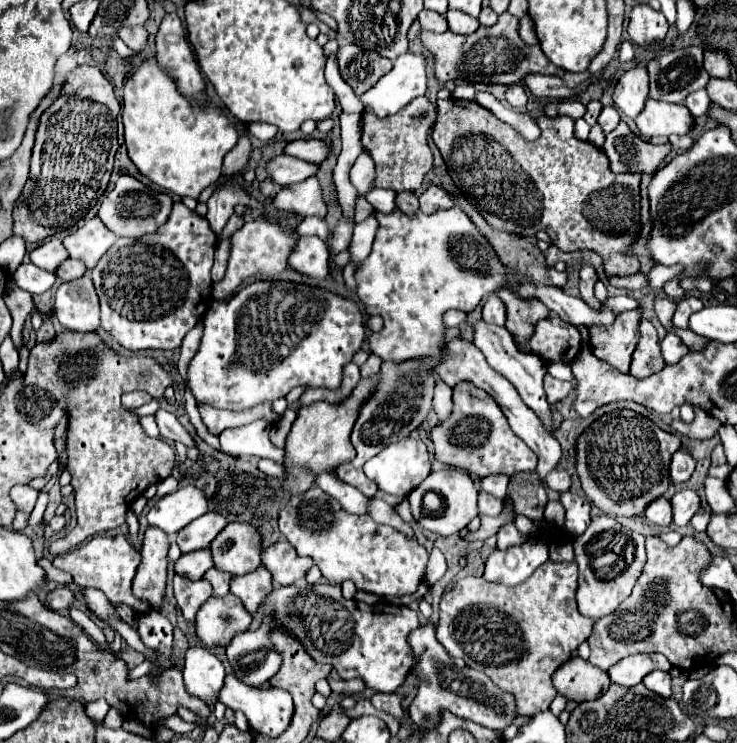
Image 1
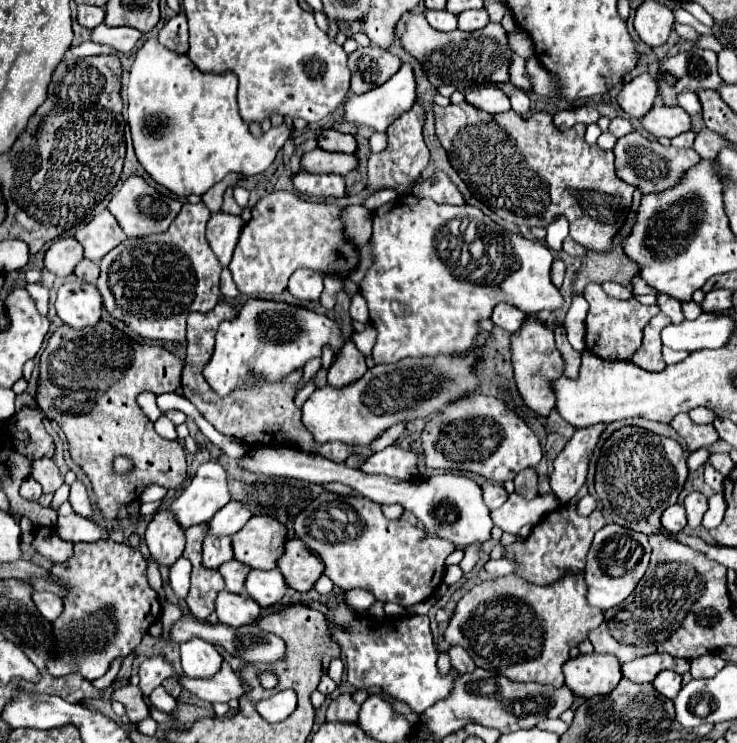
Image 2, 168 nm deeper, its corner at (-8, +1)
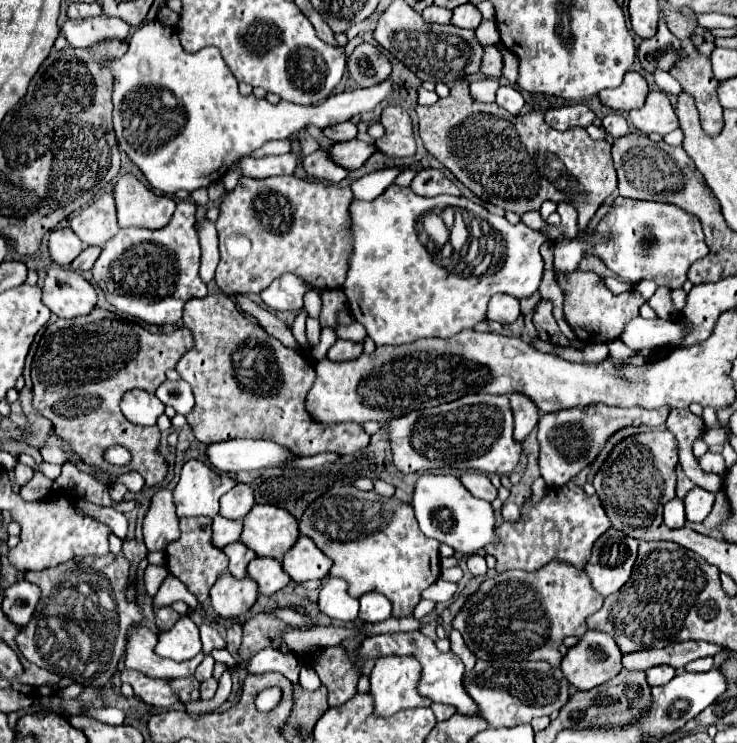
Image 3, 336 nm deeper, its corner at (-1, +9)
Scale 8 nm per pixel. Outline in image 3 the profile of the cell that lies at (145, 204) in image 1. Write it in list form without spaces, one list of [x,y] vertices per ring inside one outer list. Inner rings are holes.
[[[123,174],[113,188],[121,228],[163,228],[175,212],[175,200],[149,190],[133,174]]]

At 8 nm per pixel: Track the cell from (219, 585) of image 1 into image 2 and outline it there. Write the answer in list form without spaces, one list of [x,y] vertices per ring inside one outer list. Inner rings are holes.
[[[230,560],[230,562],[224,562],[220,568],[220,574],[224,576],[226,580],[226,590],[232,592],[232,594],[242,594],[244,590],[244,580],[248,576],[248,572],[252,570],[250,566],[244,566],[242,562],[236,562],[236,560]]]

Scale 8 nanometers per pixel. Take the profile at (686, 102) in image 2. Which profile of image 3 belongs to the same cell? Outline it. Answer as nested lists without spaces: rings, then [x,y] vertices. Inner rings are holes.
[[[655,72],[655,84],[667,92],[667,94],[673,94],[673,96],[679,96],[681,94],[681,84],[669,74],[669,72]]]

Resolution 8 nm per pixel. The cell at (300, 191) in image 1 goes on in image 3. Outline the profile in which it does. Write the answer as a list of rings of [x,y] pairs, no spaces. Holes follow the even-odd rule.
[[[323,150],[309,154],[303,160],[303,170],[313,180],[327,180],[327,182],[333,182],[333,184],[339,184],[347,176],[347,170],[337,166],[335,162],[331,162]]]

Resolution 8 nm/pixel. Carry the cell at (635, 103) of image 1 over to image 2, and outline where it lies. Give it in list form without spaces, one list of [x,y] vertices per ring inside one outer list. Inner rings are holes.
[[[640,74],[626,82],[618,94],[618,106],[632,118],[642,118],[658,94],[658,86],[650,74]]]

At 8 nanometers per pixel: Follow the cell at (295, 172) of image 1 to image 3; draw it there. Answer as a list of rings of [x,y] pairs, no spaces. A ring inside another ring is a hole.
[[[349,140],[349,142],[337,142],[327,150],[327,156],[343,166],[345,170],[357,170],[365,164],[365,160],[375,152],[373,144],[361,142],[361,140]]]

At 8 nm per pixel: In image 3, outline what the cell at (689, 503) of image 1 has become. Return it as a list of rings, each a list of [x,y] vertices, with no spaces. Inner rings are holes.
[[[699,486],[689,490],[687,496],[683,498],[687,520],[689,522],[703,522],[709,516],[709,512],[711,512],[713,500],[715,500],[715,494],[707,492],[707,490],[699,488]]]

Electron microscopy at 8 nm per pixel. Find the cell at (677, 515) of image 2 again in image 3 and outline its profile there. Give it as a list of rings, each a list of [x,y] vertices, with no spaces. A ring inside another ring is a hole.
[[[673,498],[665,504],[665,512],[663,512],[663,520],[669,528],[681,528],[685,526],[685,510],[683,510],[683,502],[679,498]]]

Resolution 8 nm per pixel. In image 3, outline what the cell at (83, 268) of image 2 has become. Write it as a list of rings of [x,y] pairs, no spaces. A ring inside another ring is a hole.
[[[95,246],[85,248],[85,250],[71,262],[71,268],[77,270],[77,272],[87,272],[87,270],[91,270],[91,266],[93,266],[95,260],[99,258],[99,254],[101,254],[101,248],[95,248]]]

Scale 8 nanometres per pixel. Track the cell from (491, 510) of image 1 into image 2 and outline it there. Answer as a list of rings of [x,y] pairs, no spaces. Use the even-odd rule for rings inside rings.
[[[484,482],[484,484],[482,484],[482,498],[484,498],[484,504],[486,504],[490,510],[496,510],[496,508],[500,508],[500,506],[506,502],[508,492],[504,490],[502,484]]]

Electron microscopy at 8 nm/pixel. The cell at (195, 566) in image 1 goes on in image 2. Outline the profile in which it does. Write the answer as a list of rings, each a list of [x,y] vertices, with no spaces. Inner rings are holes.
[[[208,536],[204,540],[204,566],[206,568],[218,568],[220,564],[228,562],[234,558],[234,550],[232,550],[232,538],[214,538]]]

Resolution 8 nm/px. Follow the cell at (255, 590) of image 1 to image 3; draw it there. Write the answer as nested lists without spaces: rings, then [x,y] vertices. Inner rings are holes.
[[[255,558],[247,566],[247,576],[257,582],[259,594],[271,596],[289,584],[287,574],[281,568],[281,562],[275,558]]]

